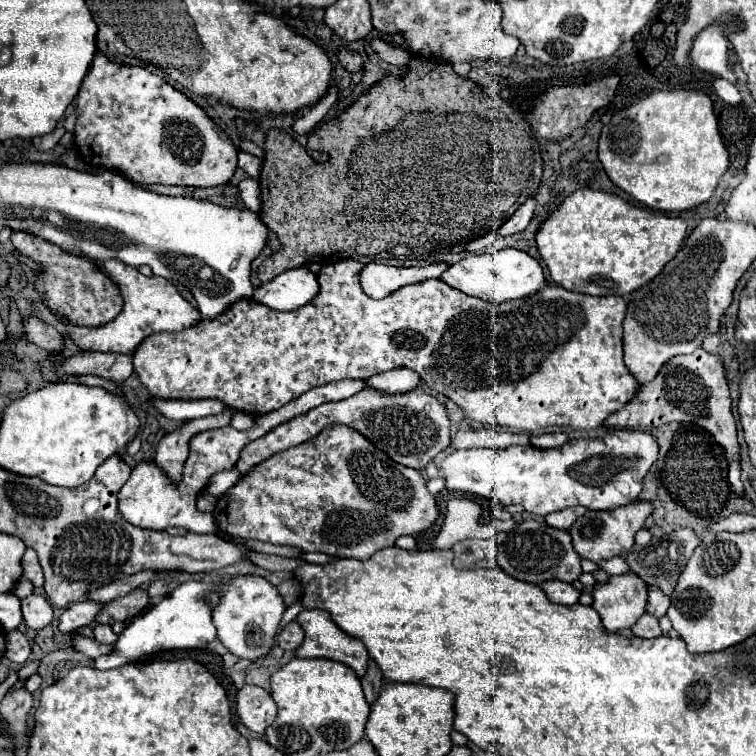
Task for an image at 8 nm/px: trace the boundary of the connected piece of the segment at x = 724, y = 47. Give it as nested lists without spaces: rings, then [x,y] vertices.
[[[710,26],[700,32],[700,36],[694,40],[694,46],[688,54],[690,64],[704,70],[712,72],[732,84],[736,84],[736,74],[734,70],[726,64],[728,58],[728,40],[724,36],[722,26]]]

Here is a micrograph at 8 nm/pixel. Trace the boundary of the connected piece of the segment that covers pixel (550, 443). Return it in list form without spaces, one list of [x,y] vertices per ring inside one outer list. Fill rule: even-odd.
[[[550,432],[550,434],[540,434],[540,436],[532,436],[530,444],[536,448],[556,448],[566,444],[568,436],[564,432]]]

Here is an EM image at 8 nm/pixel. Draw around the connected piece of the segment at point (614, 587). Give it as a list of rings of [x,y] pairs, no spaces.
[[[634,572],[610,576],[608,582],[596,584],[592,608],[600,614],[602,626],[610,632],[630,628],[648,604],[648,584]]]

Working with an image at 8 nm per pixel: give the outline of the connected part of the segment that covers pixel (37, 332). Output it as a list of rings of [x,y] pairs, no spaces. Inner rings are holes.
[[[28,318],[24,332],[30,342],[38,344],[40,348],[48,350],[50,354],[60,354],[66,348],[64,336],[54,326],[44,324],[40,318]]]

